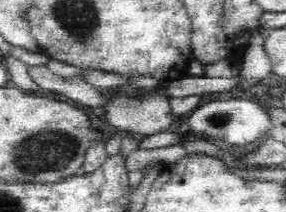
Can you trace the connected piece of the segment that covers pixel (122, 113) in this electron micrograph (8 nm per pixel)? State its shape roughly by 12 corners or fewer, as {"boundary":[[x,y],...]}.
{"boundary":[[119,97],[107,123],[135,136],[166,131],[175,116],[167,97]]}

